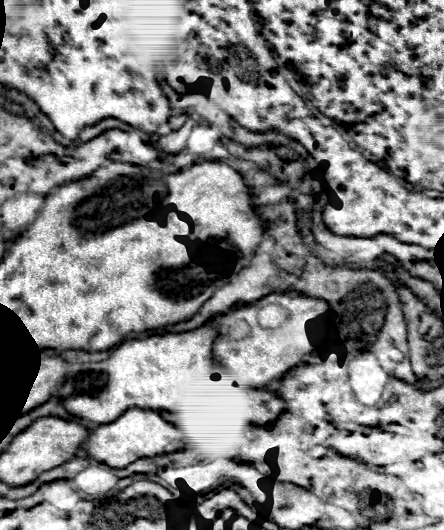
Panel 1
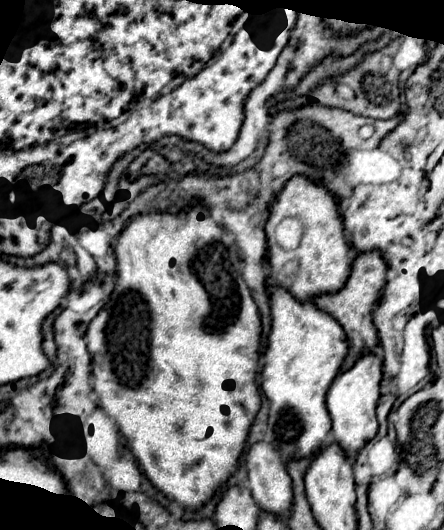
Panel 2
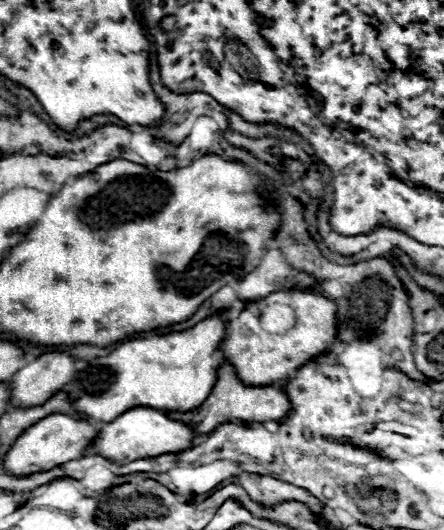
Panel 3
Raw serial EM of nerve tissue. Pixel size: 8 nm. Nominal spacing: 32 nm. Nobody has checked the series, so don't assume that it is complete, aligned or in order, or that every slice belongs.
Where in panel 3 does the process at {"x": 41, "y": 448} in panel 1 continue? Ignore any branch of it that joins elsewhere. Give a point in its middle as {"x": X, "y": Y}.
{"x": 59, "y": 438}

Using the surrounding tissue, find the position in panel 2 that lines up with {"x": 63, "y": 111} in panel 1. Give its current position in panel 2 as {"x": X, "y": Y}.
{"x": 23, "y": 362}

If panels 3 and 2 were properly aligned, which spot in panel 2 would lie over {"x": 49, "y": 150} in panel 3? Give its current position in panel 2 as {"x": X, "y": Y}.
{"x": 55, "y": 389}

